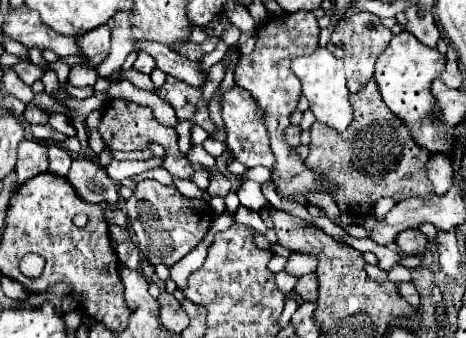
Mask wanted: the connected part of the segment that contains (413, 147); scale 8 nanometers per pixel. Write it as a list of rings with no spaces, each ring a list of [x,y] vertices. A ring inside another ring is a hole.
[[[369,81],[365,89],[355,93],[351,107],[353,121],[343,133],[323,123],[313,123],[309,157],[305,159],[309,169],[323,175],[323,189],[333,195],[337,207],[357,217],[361,213],[371,213],[381,197],[391,197],[397,203],[407,197],[429,197],[433,193],[433,185],[425,175],[429,153],[415,143],[407,125],[387,109],[375,81]]]

